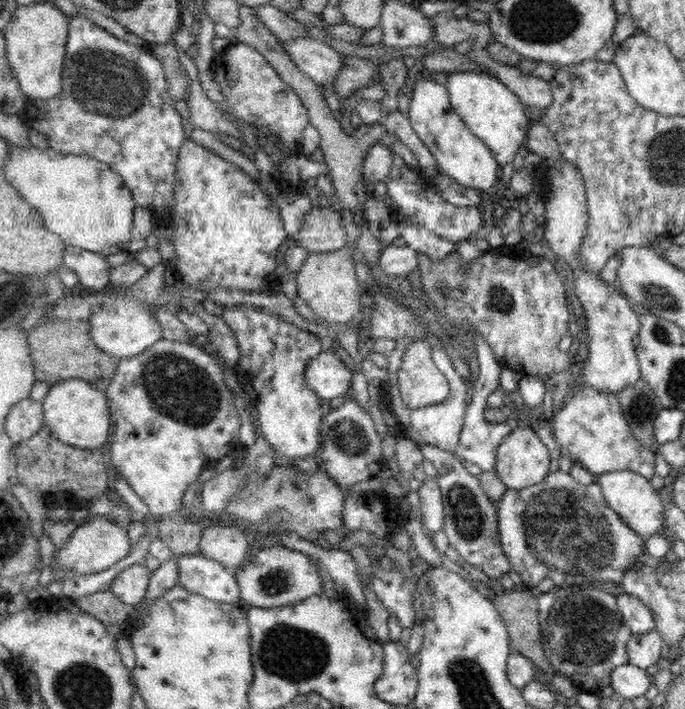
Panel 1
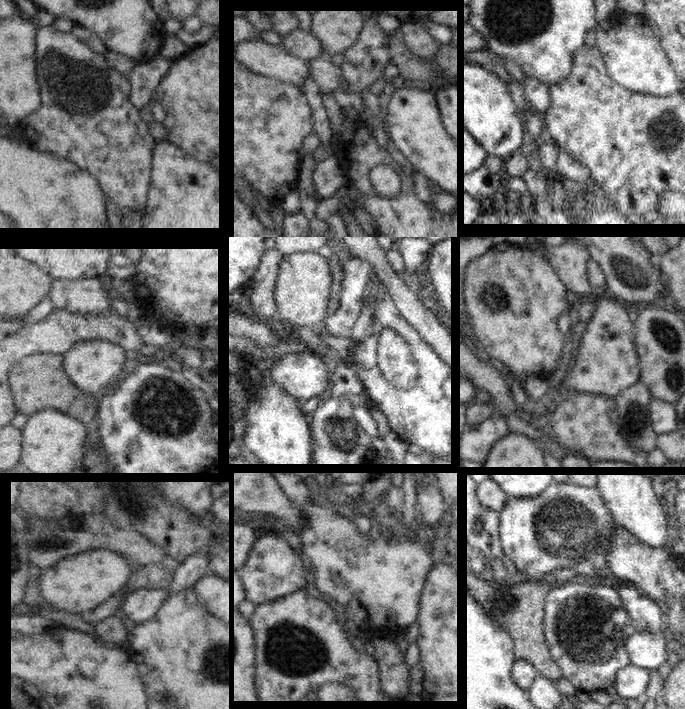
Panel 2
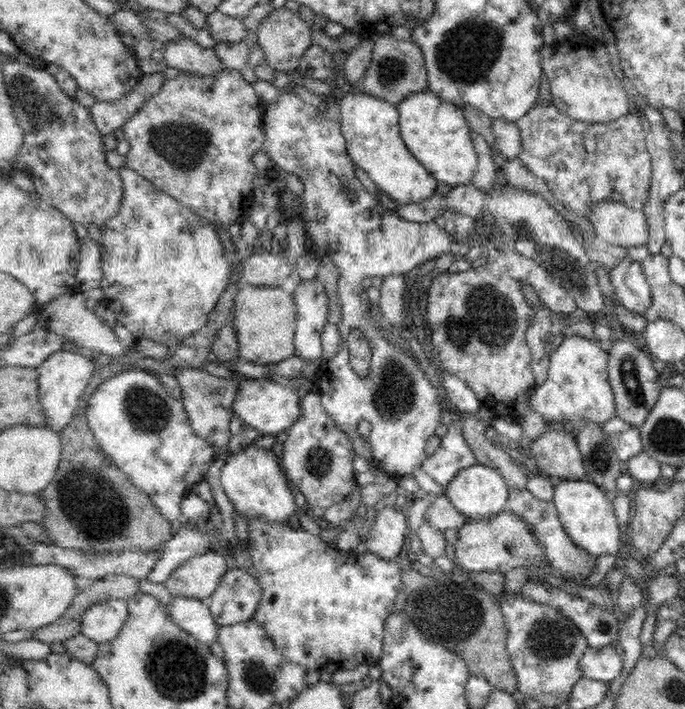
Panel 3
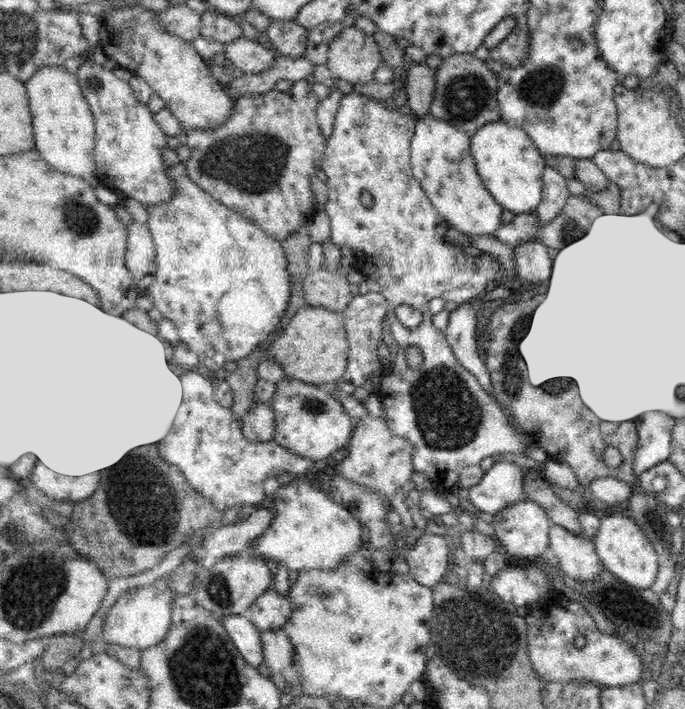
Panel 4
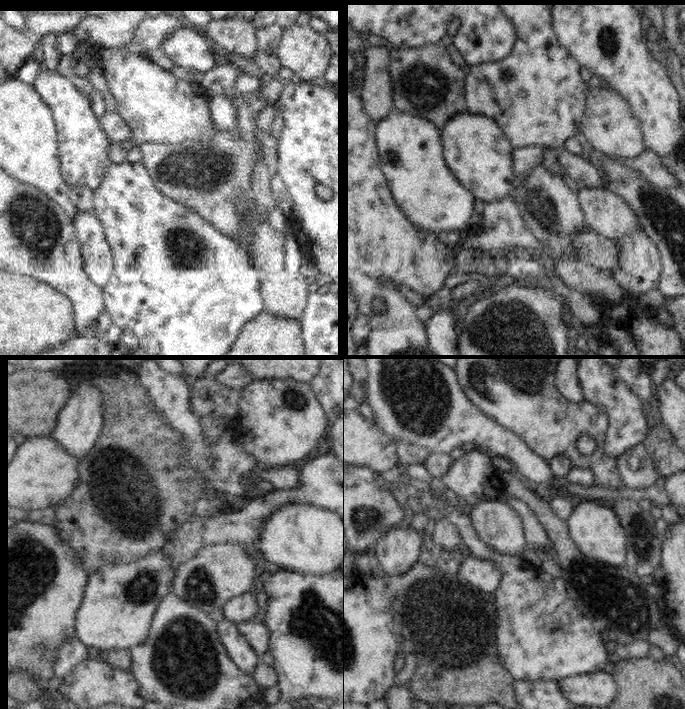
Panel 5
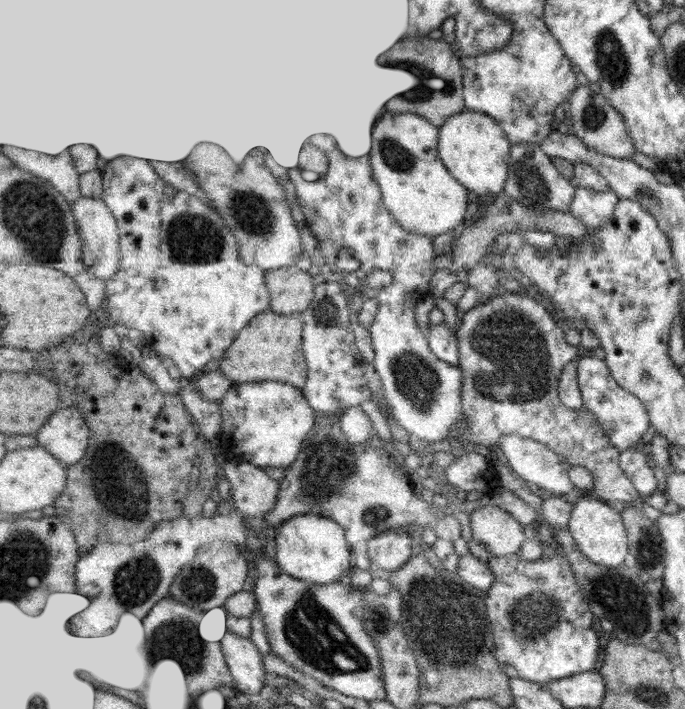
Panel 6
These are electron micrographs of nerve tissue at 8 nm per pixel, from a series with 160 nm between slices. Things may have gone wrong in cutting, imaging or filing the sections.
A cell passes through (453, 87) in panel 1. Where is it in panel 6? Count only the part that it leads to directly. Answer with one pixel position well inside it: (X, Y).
(475, 148)

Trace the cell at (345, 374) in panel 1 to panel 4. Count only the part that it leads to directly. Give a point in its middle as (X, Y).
(310, 423)

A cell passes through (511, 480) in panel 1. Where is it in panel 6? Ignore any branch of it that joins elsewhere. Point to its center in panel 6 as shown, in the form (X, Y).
(502, 534)

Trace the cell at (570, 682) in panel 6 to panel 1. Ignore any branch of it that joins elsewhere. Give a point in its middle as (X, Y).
(644, 650)

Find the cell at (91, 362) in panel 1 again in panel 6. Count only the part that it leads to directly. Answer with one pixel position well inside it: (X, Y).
(19, 403)

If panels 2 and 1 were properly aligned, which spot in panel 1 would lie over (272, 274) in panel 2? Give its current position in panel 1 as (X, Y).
(293, 278)

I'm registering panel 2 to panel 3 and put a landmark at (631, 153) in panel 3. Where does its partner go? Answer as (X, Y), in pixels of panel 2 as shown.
(677, 127)

